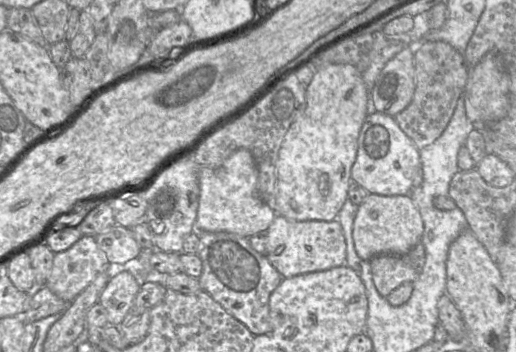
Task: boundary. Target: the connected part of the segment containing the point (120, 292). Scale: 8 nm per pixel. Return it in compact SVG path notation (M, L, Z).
M122 271L109 279L98 300L108 313L109 325L119 326L123 322L134 305L142 282L129 271Z

